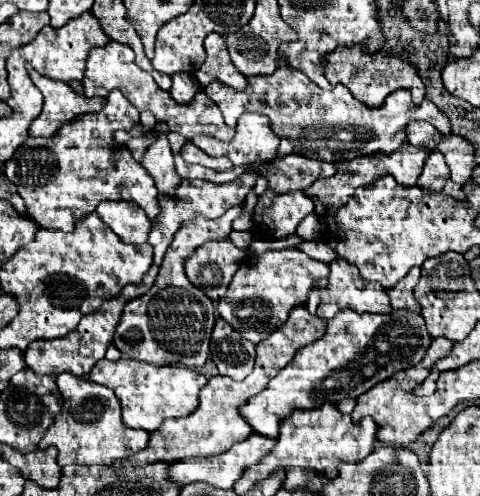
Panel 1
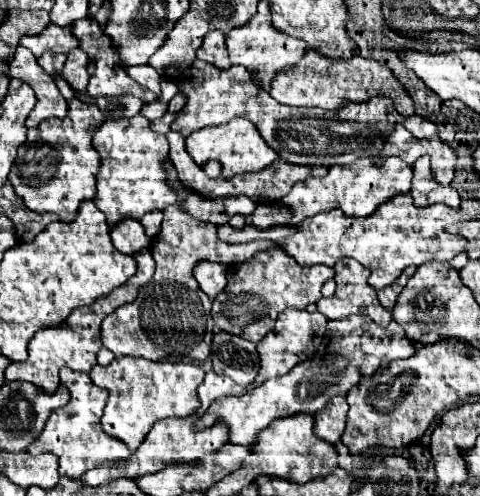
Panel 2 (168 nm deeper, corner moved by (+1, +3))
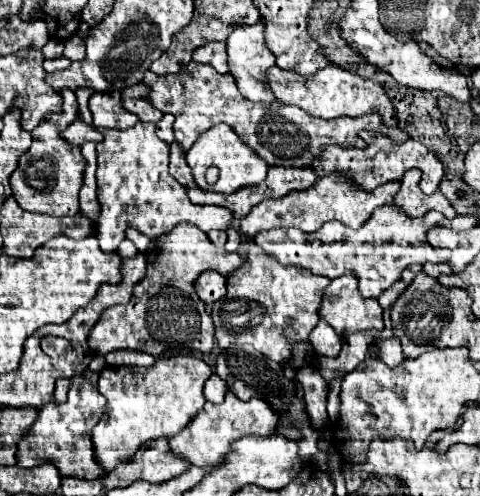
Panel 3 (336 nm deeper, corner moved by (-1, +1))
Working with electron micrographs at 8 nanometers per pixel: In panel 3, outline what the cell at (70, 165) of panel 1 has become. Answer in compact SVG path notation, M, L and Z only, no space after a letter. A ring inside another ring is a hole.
M46 115L42 123L32 131L32 147L26 155L20 157L18 169L10 177L12 195L24 211L30 213L46 213L52 217L74 215L80 211L78 207L78 191L84 181L84 157L80 147L66 145L62 141L60 131L64 123L58 115Z

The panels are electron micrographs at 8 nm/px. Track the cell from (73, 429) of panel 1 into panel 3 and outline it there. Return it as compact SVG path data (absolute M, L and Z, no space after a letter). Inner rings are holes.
M84 371L70 379L72 385L68 389L66 403L50 401L38 411L38 419L24 431L22 441L18 443L16 459L20 467L30 469L38 463L52 463L60 471L62 477L78 477L78 479L98 479L102 477L102 469L94 461L94 449L90 441L92 427L100 421L106 399L98 393L98 375L92 371Z

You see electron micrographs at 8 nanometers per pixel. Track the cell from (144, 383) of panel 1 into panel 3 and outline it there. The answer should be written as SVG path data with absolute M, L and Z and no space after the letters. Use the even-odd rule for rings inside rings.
M192 355L158 359L144 373L132 373L130 367L102 369L98 391L106 397L106 413L92 429L92 443L94 457L104 473L110 473L122 461L130 461L146 441L180 433L206 403L202 389L210 375L210 365Z

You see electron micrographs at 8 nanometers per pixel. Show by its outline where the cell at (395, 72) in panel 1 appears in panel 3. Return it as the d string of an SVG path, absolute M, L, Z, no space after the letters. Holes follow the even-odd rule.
M328 65L308 79L298 77L294 73L278 69L278 67L268 69L266 77L268 77L270 89L274 91L274 95L280 103L296 105L314 117L322 117L322 119L336 119L336 117L344 117L344 115L360 117L360 115L376 111L382 117L384 125L392 127L398 123L392 101L386 97L386 91L382 89L382 85L378 85L374 81L364 81L362 77L358 77L354 73L346 73L346 69L342 69L338 65Z

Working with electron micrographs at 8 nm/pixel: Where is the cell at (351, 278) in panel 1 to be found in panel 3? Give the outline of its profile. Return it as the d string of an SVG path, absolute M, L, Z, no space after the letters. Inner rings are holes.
M346 273L342 277L336 277L330 281L330 285L324 289L324 301L318 313L342 339L360 331L360 329L378 329L382 331L382 307L376 299L366 299L358 293L358 281L354 281L354 275Z

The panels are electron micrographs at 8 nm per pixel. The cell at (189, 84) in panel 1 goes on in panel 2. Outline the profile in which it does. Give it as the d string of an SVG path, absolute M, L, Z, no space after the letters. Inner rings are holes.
M178 91L178 93L172 97L172 101L168 103L168 115L166 115L166 117L172 117L170 113L178 113L178 111L182 111L184 105L186 105L186 95L184 95L182 91Z

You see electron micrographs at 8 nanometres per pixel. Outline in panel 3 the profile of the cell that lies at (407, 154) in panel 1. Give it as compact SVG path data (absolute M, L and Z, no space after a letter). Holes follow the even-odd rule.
M326 177L326 181L316 181L306 191L290 193L282 199L260 201L258 205L254 205L254 209L244 219L240 219L238 231L248 237L254 237L258 231L272 229L272 227L298 227L306 233L314 233L326 221L340 221L352 229L358 229L370 219L370 213L376 207L390 205L396 191L398 191L398 181L390 181L370 193L362 193L360 189L354 189L350 181L342 181L342 177Z

